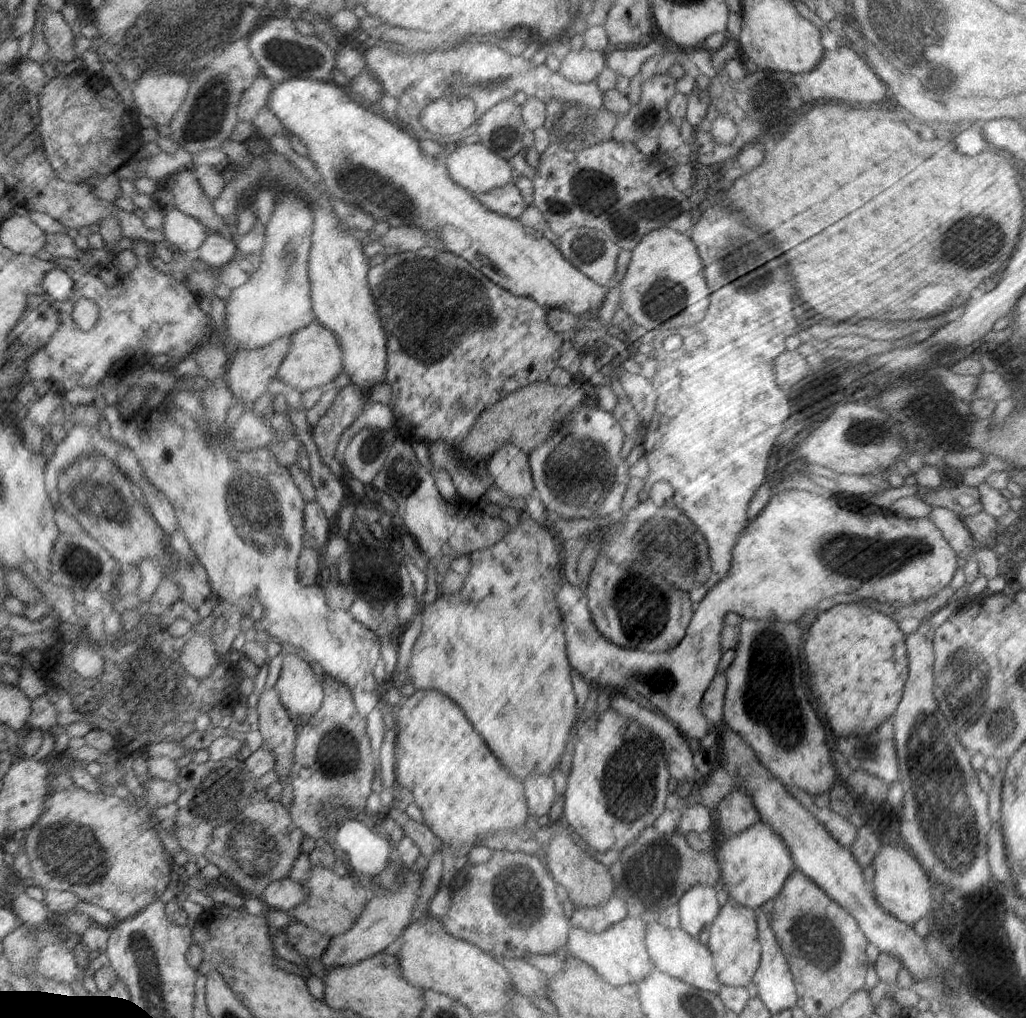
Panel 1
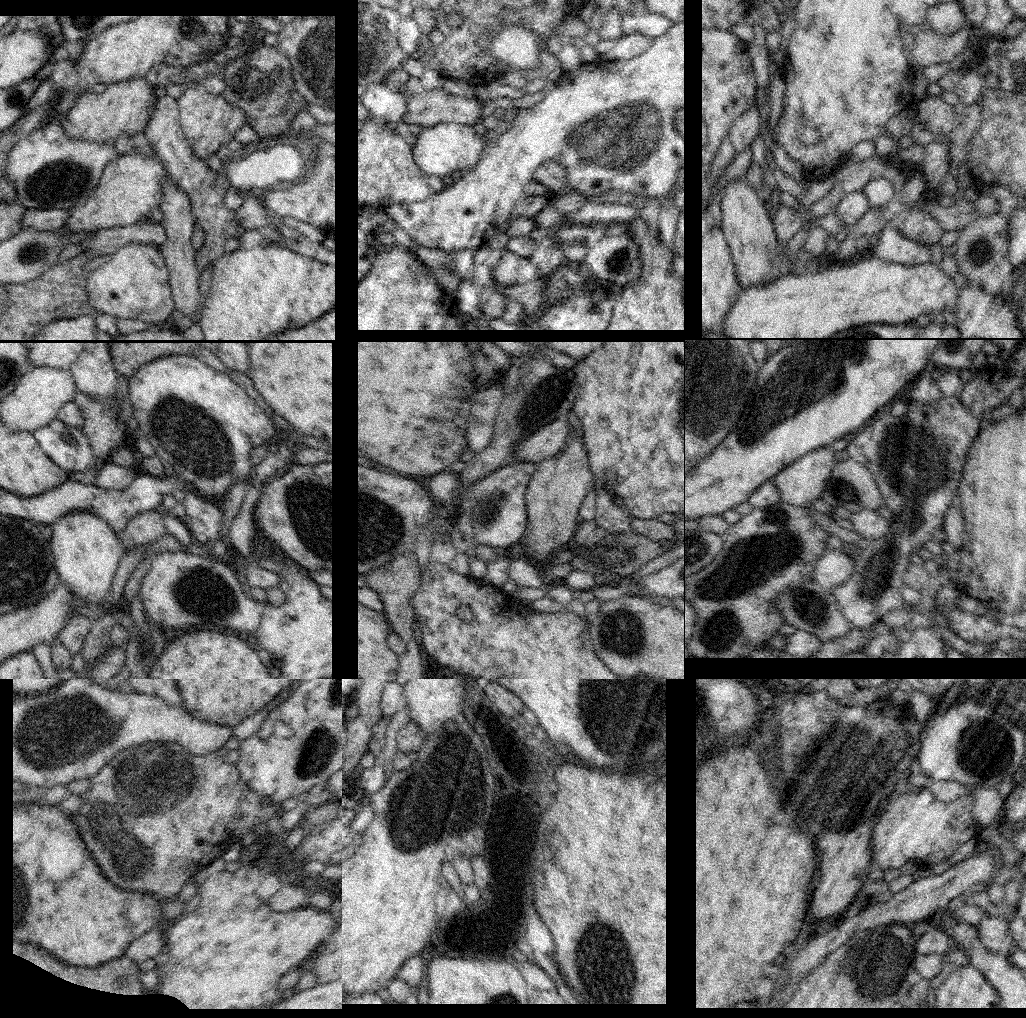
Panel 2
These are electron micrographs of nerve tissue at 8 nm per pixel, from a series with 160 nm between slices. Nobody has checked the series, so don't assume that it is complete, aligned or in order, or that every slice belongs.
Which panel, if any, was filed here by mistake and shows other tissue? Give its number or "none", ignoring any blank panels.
none

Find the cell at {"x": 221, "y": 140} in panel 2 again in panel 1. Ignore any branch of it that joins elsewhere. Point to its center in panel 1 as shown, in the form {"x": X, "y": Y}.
{"x": 334, "y": 904}

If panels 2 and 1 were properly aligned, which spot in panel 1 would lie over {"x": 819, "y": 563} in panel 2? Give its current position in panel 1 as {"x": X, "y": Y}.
{"x": 586, "y": 148}

